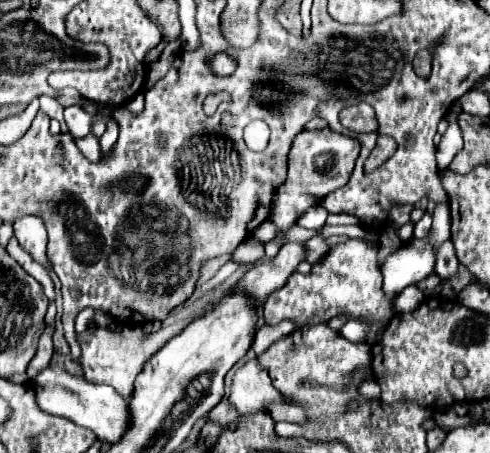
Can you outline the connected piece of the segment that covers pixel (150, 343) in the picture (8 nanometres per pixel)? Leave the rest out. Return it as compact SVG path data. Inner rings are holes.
M192 306L184 308L176 316L168 318L168 324L164 324L158 332L146 334L140 324L126 324L120 330L110 330L110 328L98 328L96 332L82 332L78 334L78 344L82 348L82 370L88 382L92 384L110 384L114 386L126 400L130 400L132 390L134 390L134 380L142 372L144 364L158 352L170 338L178 336L186 324L194 322L202 312L194 312Z

